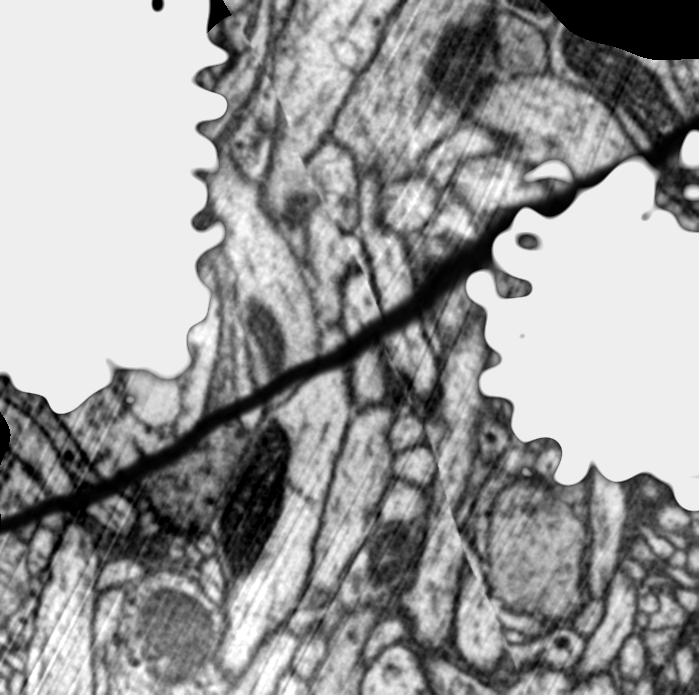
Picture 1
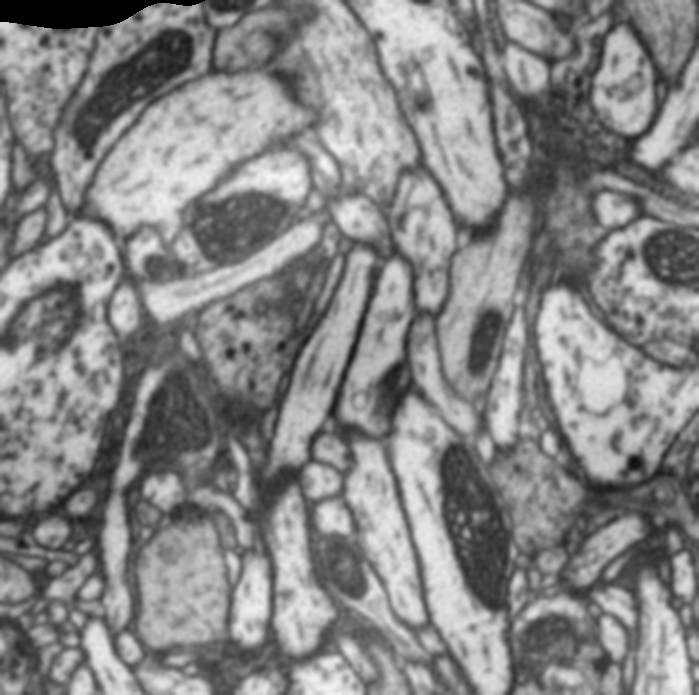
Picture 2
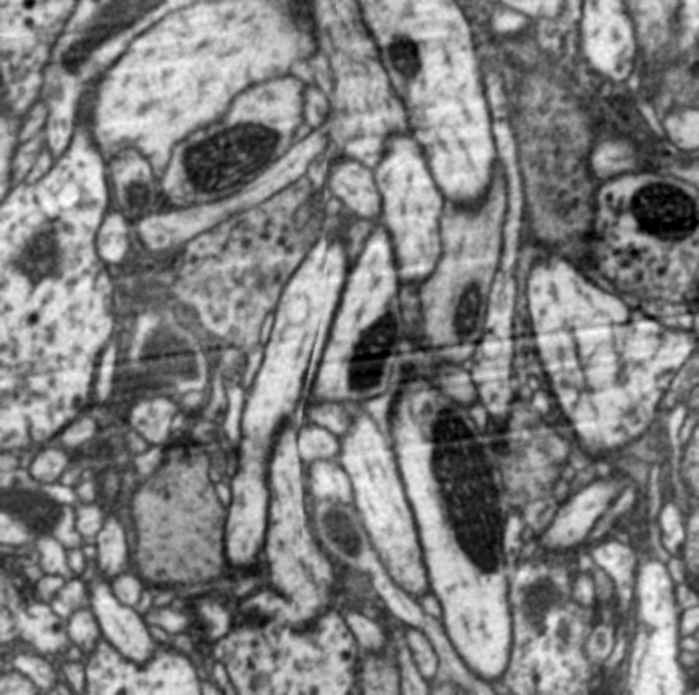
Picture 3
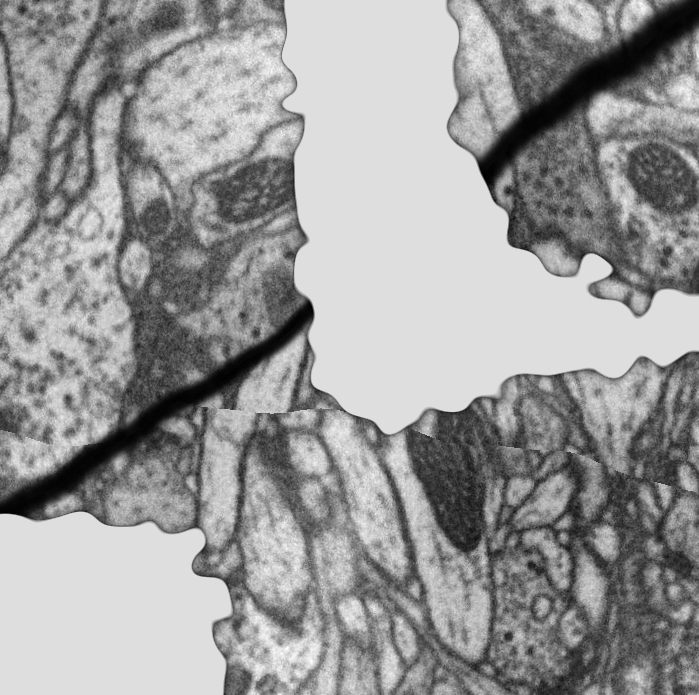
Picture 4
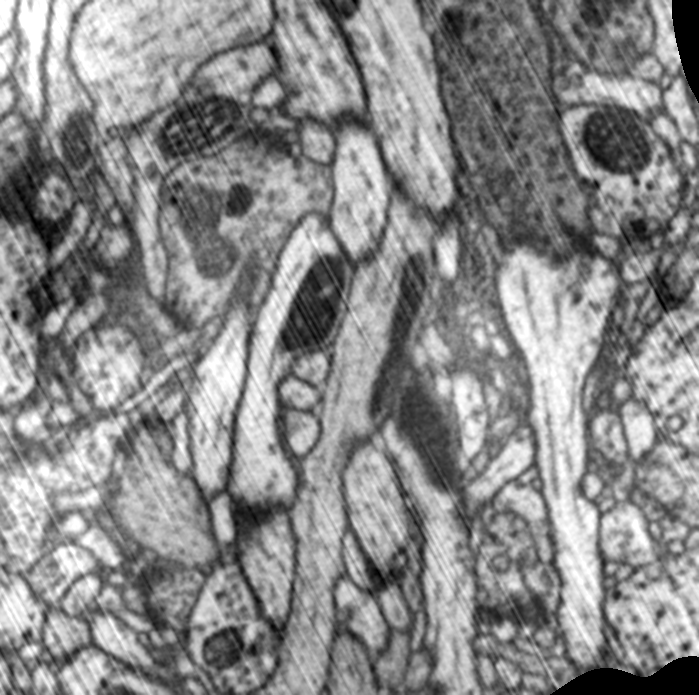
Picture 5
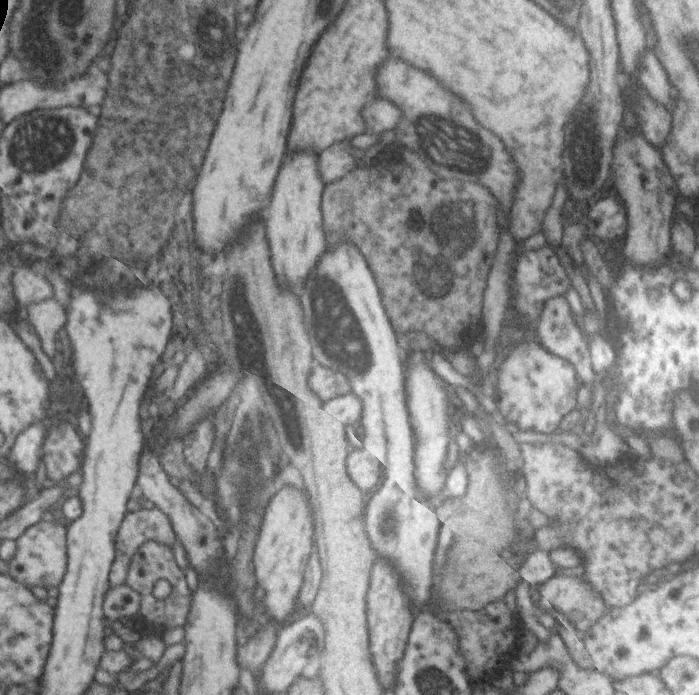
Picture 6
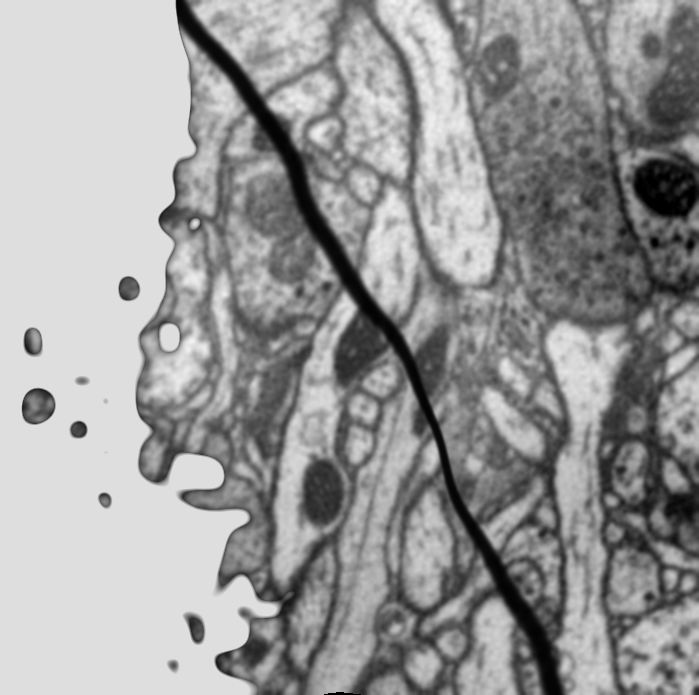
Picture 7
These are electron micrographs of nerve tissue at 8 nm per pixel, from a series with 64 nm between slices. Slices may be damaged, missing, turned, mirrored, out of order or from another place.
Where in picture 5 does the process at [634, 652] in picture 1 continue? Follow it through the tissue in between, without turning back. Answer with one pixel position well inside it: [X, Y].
[61, 636]

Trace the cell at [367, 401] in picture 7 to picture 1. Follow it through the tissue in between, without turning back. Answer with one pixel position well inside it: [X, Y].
[418, 467]

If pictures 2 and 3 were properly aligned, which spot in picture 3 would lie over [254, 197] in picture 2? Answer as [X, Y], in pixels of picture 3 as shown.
[241, 128]

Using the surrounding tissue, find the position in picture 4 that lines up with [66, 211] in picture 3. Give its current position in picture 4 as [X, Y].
[89, 240]

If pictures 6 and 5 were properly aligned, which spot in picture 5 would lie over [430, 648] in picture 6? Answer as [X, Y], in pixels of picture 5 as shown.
[226, 611]

